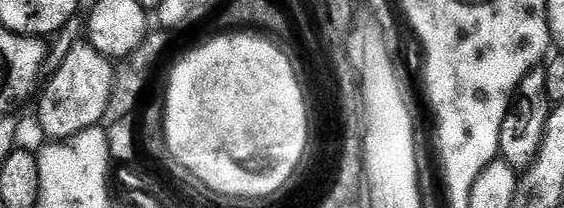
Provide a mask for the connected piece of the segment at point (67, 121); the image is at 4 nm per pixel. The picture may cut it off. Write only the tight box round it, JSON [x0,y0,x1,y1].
[40,40,115,140]

